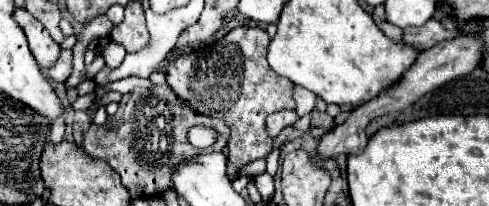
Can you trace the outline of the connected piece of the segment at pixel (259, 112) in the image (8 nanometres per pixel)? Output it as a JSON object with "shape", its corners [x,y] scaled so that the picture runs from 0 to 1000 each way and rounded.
{"shape":[[[497,121],[411,248],[370,257],[337,306],[342,403],[370,481],[382,481],[403,549],[440,558],[464,597],[472,636],[464,840],[472,869],[489,859],[493,801],[550,752],[554,665],[542,646],[542,568],[575,529],[603,529],[599,403],[562,364],[542,286],[550,199],[546,150]]]}

